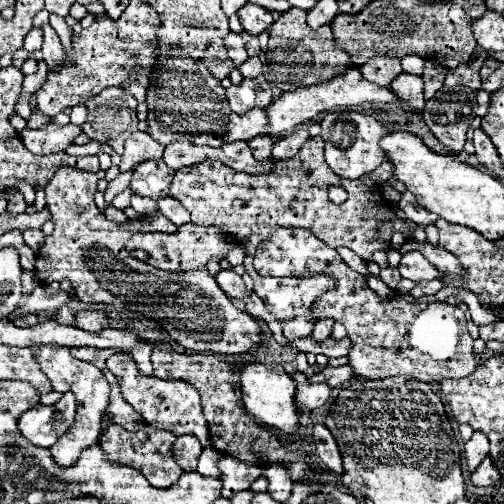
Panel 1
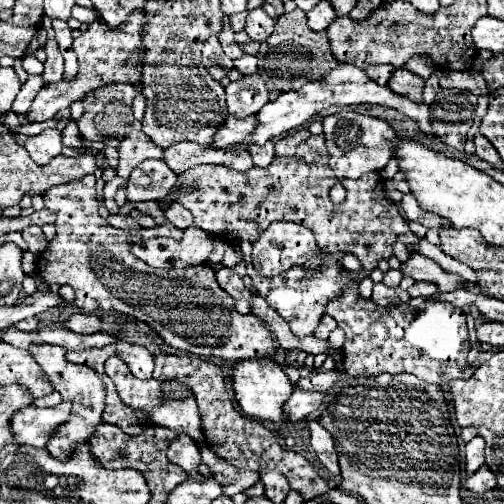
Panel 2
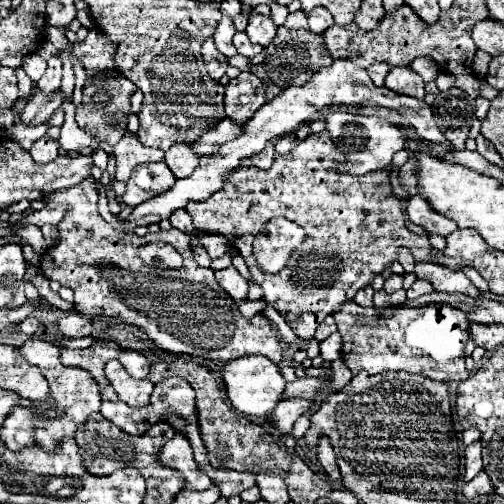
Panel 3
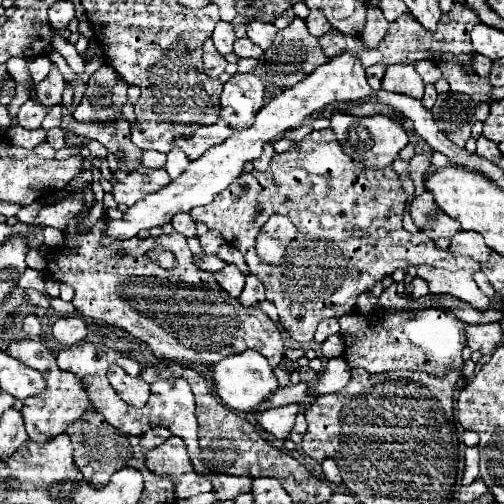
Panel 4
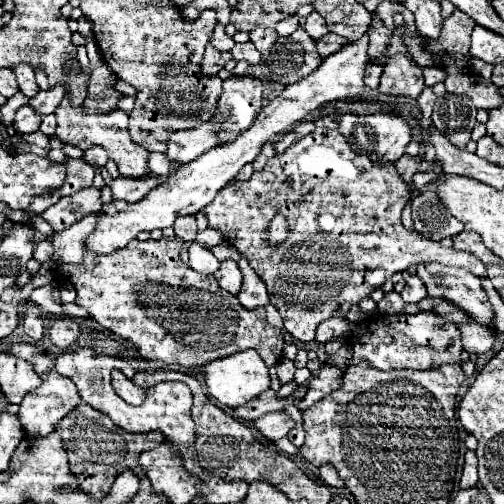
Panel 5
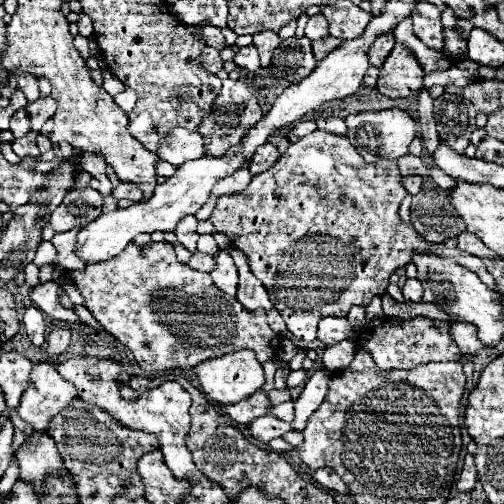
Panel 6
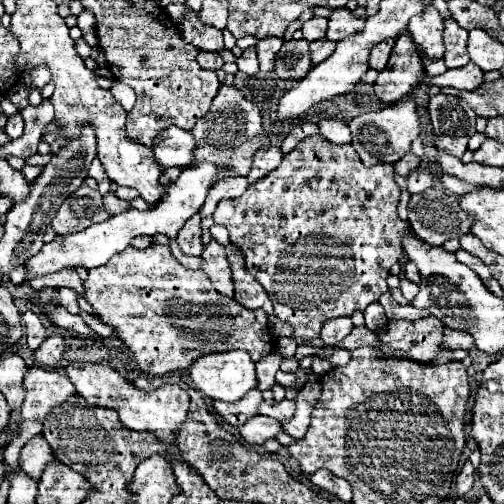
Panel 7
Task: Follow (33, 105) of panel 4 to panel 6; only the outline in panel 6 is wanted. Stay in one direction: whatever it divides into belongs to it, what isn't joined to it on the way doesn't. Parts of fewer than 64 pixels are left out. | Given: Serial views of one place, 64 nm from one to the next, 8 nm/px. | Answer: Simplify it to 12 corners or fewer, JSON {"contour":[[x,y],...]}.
{"contour":[[24,108],[14,112],[10,128],[14,138],[30,130],[30,118]]}

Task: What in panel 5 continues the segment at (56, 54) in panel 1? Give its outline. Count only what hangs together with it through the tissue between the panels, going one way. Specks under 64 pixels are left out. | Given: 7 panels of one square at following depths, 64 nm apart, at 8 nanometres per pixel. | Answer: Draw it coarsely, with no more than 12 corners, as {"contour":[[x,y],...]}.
{"contour":[[50,88],[28,102],[44,118],[58,108],[64,88]]}

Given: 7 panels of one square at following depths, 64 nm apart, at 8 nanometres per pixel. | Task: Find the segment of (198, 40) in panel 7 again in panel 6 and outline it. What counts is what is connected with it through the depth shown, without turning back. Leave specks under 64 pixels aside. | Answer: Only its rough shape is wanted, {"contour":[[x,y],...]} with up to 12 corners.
{"contour":[[202,26],[200,36],[206,46],[216,50],[226,48],[222,30]]}

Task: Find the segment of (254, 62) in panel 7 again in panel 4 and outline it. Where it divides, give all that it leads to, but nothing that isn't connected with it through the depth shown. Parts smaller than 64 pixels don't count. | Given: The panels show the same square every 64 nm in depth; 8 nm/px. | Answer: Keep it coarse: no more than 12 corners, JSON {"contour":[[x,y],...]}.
{"contour":[[248,38],[234,42],[234,54],[240,58],[262,58],[262,50]]}

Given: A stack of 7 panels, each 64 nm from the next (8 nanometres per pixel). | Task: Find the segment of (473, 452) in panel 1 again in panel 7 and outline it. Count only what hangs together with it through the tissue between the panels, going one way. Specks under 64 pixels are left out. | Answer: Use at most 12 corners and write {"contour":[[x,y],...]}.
{"contour":[[464,464],[456,476],[456,492],[466,494],[474,484],[474,468]]}

